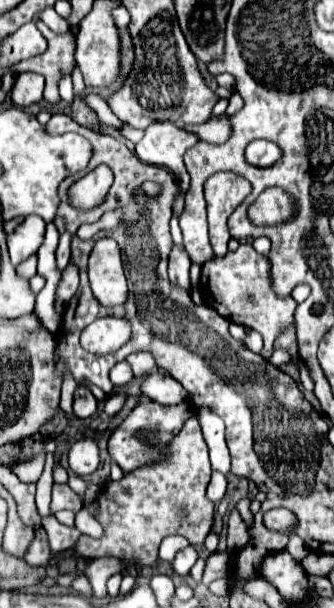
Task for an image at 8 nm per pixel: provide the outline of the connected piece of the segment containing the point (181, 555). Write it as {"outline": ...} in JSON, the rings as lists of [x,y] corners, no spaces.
{"outline":[[[189,545],[189,547],[185,547],[183,551],[177,553],[177,557],[175,557],[175,561],[173,561],[173,569],[175,569],[179,575],[187,575],[187,573],[191,571],[191,567],[195,565],[197,557],[199,557],[199,555],[197,555],[195,547]]]}

